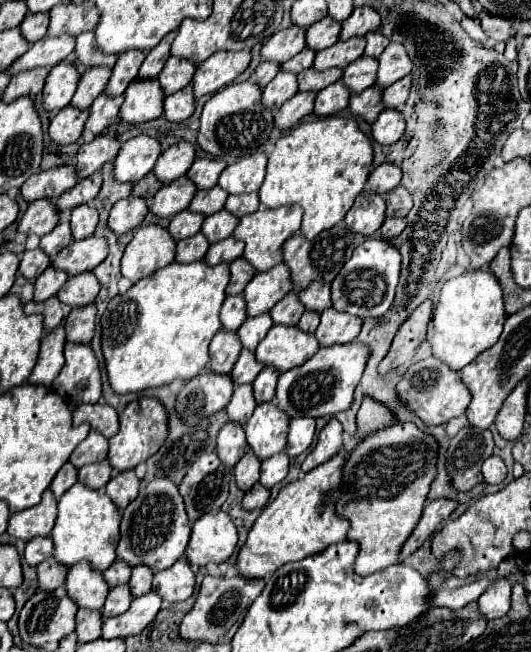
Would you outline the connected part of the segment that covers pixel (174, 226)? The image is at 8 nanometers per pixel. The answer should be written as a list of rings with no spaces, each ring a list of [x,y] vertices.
[[[182,211],[182,213],[172,217],[168,231],[170,231],[174,241],[188,239],[188,237],[192,237],[200,231],[202,221],[204,221],[204,215],[198,215],[198,213],[192,213],[192,211]]]

